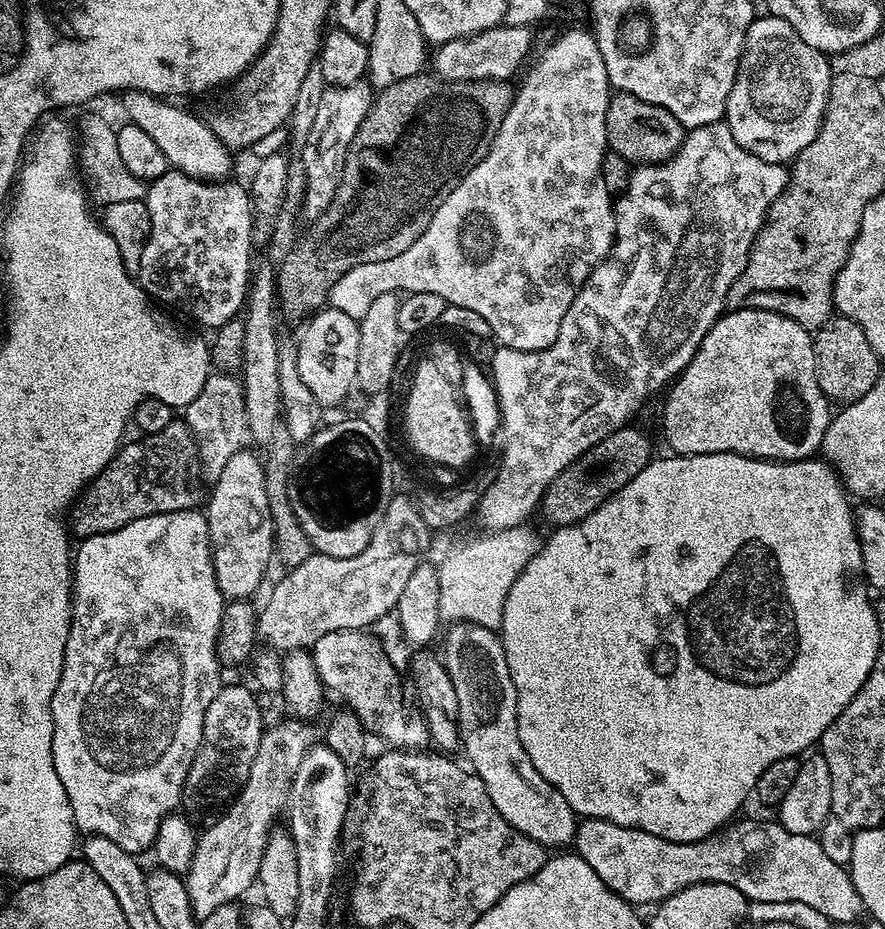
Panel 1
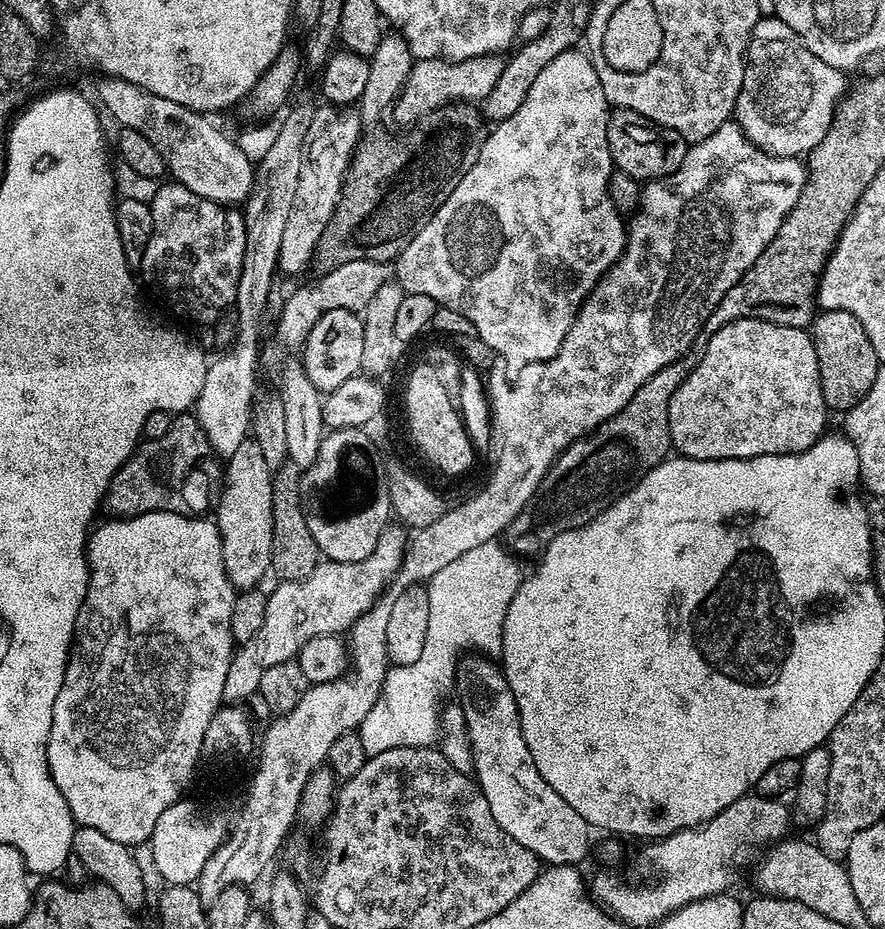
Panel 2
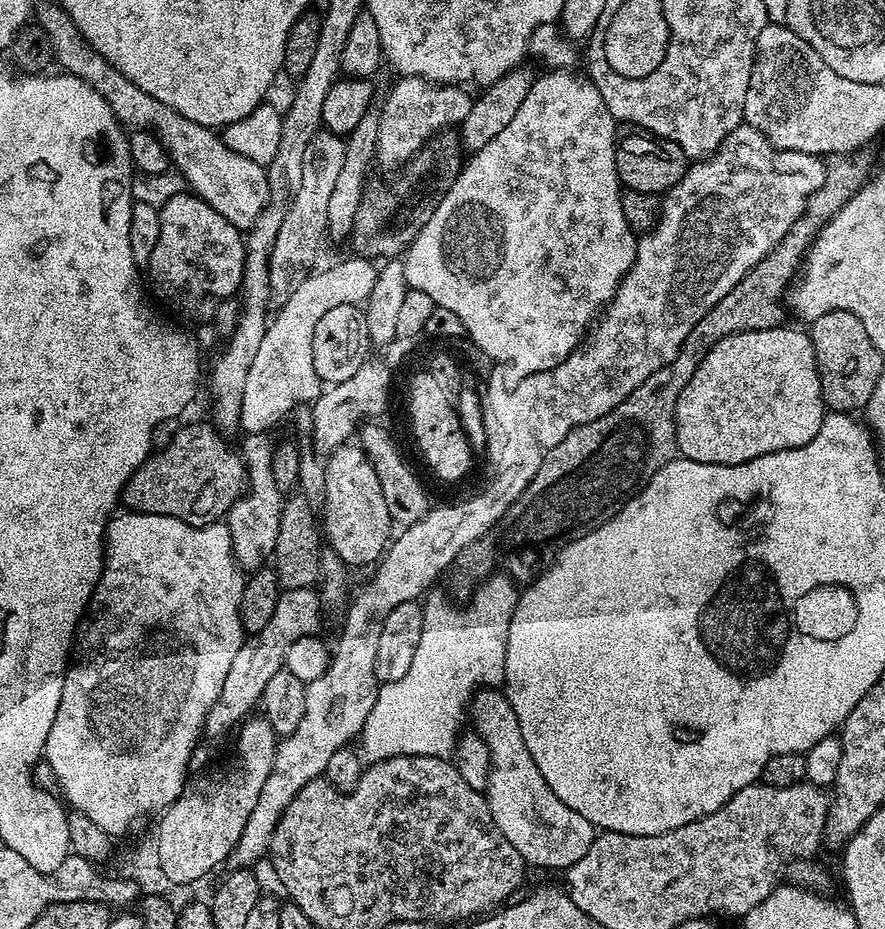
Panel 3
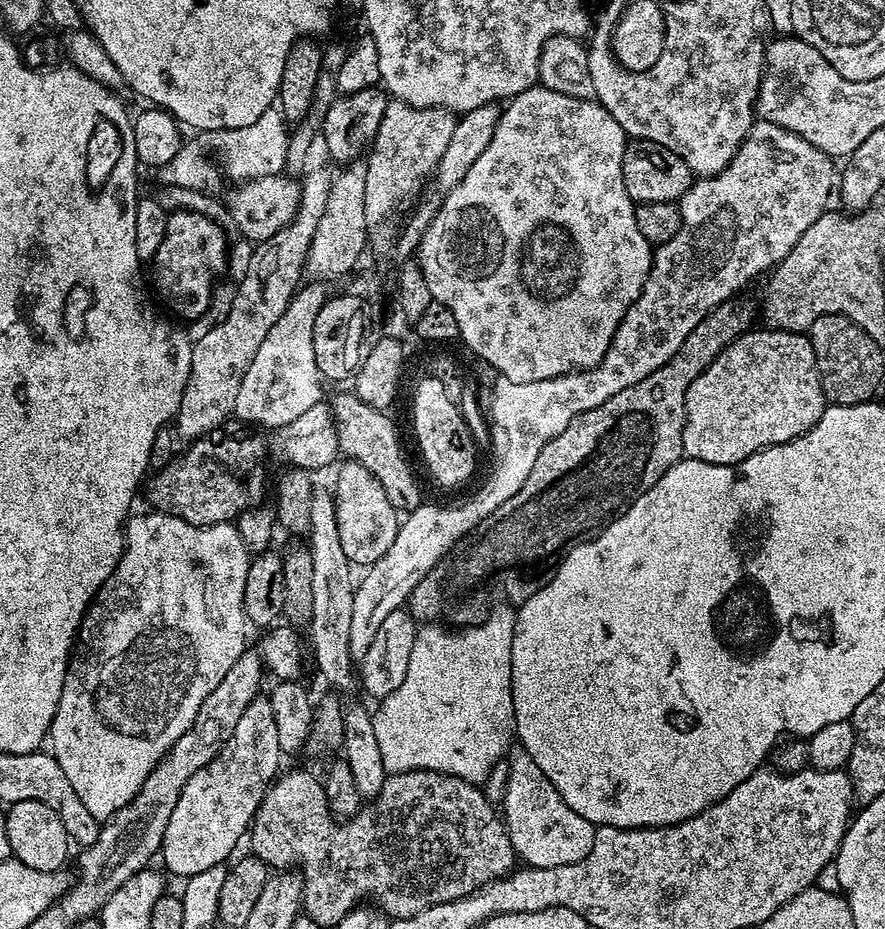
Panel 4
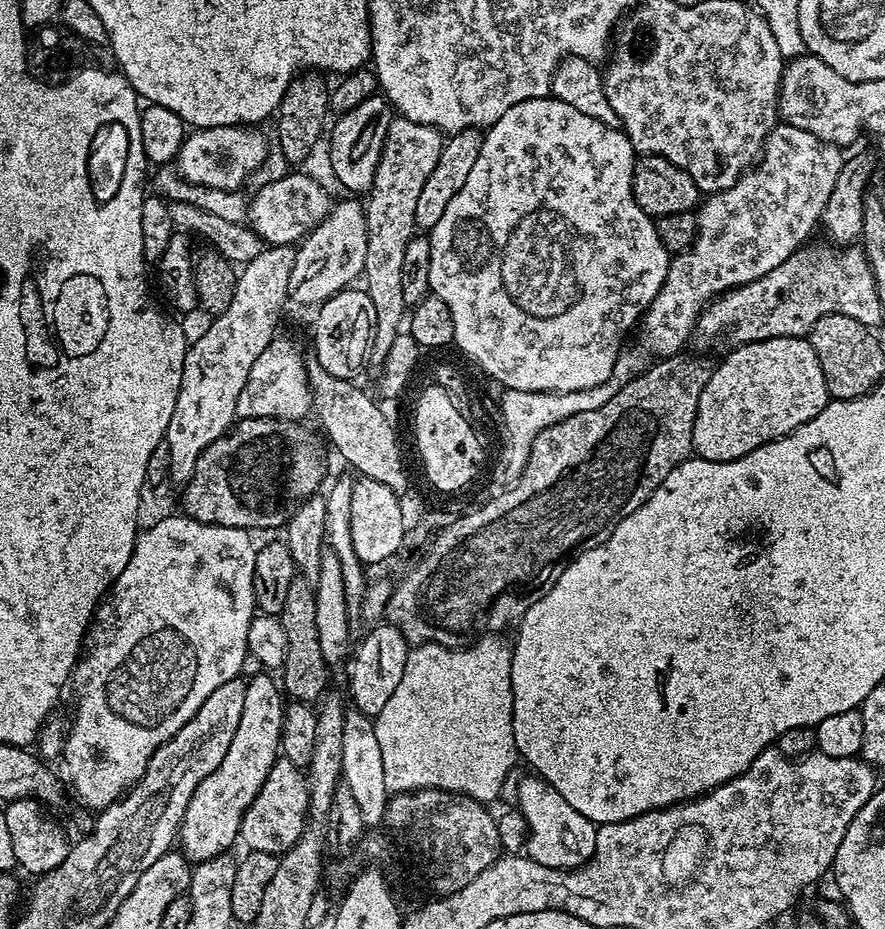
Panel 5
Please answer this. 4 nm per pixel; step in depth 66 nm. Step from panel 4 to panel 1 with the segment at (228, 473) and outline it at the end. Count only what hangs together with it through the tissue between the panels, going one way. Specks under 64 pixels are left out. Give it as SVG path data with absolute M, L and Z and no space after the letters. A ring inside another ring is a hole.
M173 418L166 430L144 434L133 444L125 443L116 457L95 476L70 509L70 532L83 538L118 530L138 518L154 514L186 512L197 507L196 491L202 485L196 439L183 419Z

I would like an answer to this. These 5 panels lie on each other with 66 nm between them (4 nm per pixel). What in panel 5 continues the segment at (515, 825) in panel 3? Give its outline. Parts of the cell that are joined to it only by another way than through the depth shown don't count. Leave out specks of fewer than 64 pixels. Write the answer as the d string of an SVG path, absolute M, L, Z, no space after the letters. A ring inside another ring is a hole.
M527 774L516 788L516 804L528 823L528 848L526 854L534 862L551 868L582 868L594 854L597 825L592 824L554 786L535 774Z

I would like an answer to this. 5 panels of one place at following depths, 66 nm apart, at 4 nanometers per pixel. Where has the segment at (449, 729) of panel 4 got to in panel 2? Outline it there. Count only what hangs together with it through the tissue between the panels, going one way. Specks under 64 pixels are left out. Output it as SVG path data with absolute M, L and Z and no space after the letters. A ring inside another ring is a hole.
M493 542L474 546L474 550L466 550L462 558L454 558L454 562L442 566L438 574L427 580L430 626L426 626L426 642L422 645L422 654L419 655L418 662L389 667L388 673L384 675L384 687L380 689L380 696L358 729L362 746L368 756L382 754L382 750L391 748L427 748L437 743L441 709L446 700L444 695L453 691L456 665L460 663L462 654L469 650L483 650L488 654L499 653L504 619L510 602L514 602L518 594L518 586L522 579L519 563L521 564L521 561L503 543Z

